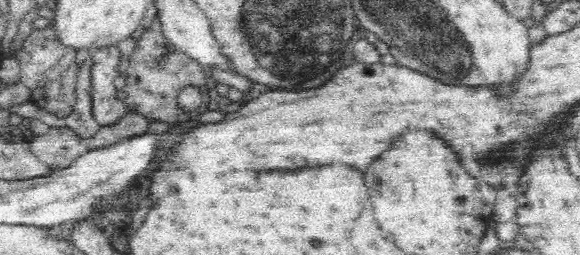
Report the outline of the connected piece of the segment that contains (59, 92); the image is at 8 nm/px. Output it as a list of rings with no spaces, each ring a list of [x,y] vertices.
[[[52,23],[44,30],[34,29],[32,33],[27,37],[23,44],[20,61],[20,77],[19,82],[30,90],[30,102],[34,104],[34,107],[42,113],[48,113],[48,115],[54,115],[54,117],[60,117],[66,119],[76,109],[79,101],[79,94],[77,93],[78,77],[77,72],[79,67],[76,65],[76,53],[72,50],[66,50],[62,48],[58,41],[56,41],[56,34],[54,34],[54,27]]]

